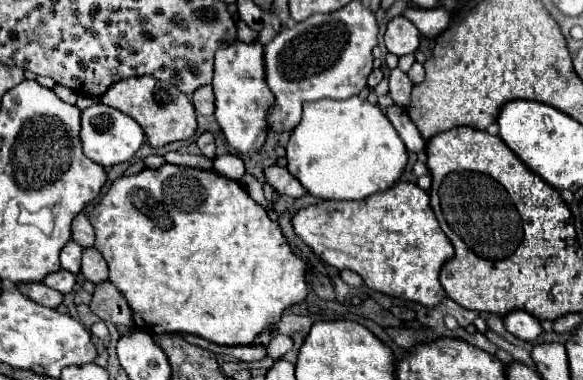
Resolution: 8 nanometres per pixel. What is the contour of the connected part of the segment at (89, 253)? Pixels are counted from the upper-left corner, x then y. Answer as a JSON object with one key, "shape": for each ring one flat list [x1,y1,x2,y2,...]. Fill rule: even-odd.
{"shape":[[86,248,84,250,82,274,86,276,86,280,90,280,94,284,100,284,100,282,108,280,108,264,96,248]]}

